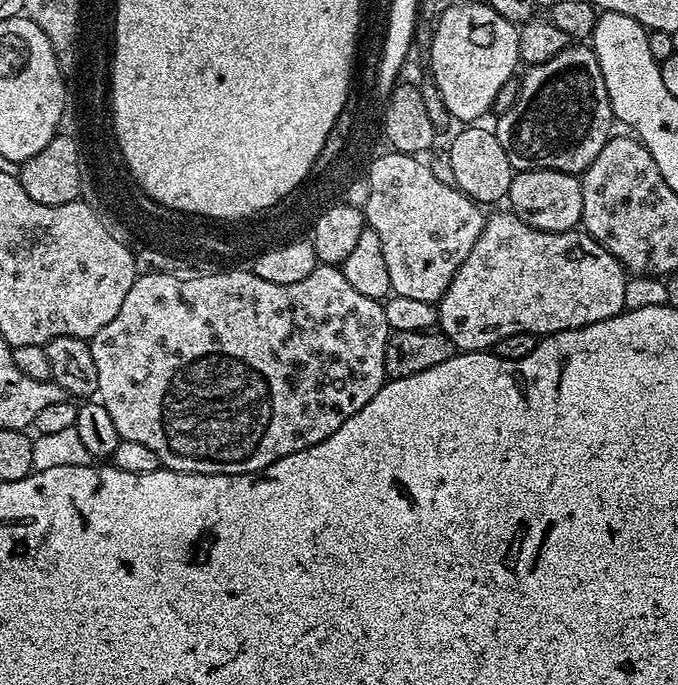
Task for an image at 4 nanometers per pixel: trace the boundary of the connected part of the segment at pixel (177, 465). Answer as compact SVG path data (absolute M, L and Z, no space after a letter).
M320 264L310 274L306 274L306 278L300 278L298 282L290 282L289 284L266 282L266 278L258 278L258 274L254 274L250 270L244 270L244 272L208 272L205 276L188 276L185 280L180 276L171 276L170 273L164 272L168 270L158 271L162 272L148 272L145 276L144 273L137 275L134 286L130 286L130 294L126 294L118 314L114 314L114 319L106 322L106 326L102 326L102 330L98 330L98 334L92 336L90 343L92 345L92 353L94 354L94 367L98 369L98 400L104 404L107 413L110 414L111 421L114 422L120 439L138 442L149 450L154 450L154 454L158 454L160 463L165 469L174 472L197 472L207 476L247 476L249 474L259 474L274 462L278 462L278 458L286 458L286 454L294 454L298 450L306 450L310 446L330 438L330 434L334 434L334 430L338 430L338 426L342 426L342 422L346 422L346 418L358 414L358 410L362 410L362 406L366 406L366 402L370 402L370 398L374 398L374 394L378 394L378 390L386 382L384 351L386 350L385 343L390 335L390 327L388 328L388 316L384 313L383 307L385 305L374 298L366 298L366 294L361 294L360 291L354 290L354 286L350 286L350 282L346 282L344 273L339 267L331 264Z

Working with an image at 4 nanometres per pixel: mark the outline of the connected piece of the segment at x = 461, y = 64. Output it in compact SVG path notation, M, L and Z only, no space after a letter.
M453 2L435 21L436 33L432 36L432 49L428 56L432 59L432 80L440 91L440 100L444 108L460 122L476 122L479 116L492 112L494 94L502 90L507 80L513 79L516 64L521 63L518 50L520 37L517 25L511 24L502 14L498 14L486 2L480 4L460 4Z

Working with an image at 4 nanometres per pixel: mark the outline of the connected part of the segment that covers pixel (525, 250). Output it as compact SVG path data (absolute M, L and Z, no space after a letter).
M511 210L496 212L493 216L491 213L484 221L482 234L478 234L478 242L474 242L474 250L470 250L470 254L466 254L466 262L462 262L462 266L456 271L450 286L445 290L444 296L438 302L438 309L440 308L440 324L438 324L438 328L439 331L448 335L452 345L461 352L482 352L495 349L496 343L502 338L506 338L506 334L529 332L538 338L553 336L555 332L574 330L582 326L590 326L594 322L602 322L611 316L619 316L621 312L625 311L624 298L626 296L626 282L629 279L629 273L620 265L618 258L614 258L614 254L610 254L610 250L603 248L594 237L589 236L583 230L543 232L519 220L516 213Z

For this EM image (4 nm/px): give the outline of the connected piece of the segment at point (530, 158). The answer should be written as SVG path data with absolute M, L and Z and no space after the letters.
M569 46L546 62L531 65L527 71L525 76L519 77L520 89L518 98L514 98L514 106L510 106L510 110L499 116L495 121L497 124L494 124L498 142L502 142L502 150L506 150L506 154L510 156L510 166L513 170L522 172L550 168L554 172L582 174L592 165L594 158L598 158L604 145L601 137L588 135L595 128L602 127L612 116L606 82L602 82L602 70L595 54L588 46Z

